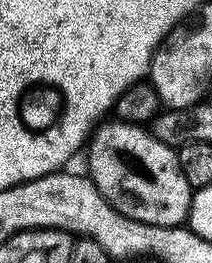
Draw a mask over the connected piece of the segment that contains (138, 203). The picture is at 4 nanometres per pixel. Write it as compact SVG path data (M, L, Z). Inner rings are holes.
M109 121L96 127L88 143L88 177L97 183L97 189L102 192L108 191L108 186L122 190L133 201L132 217L140 222L156 226L182 225L188 219L195 190L189 185L178 151L160 142L145 126Z

